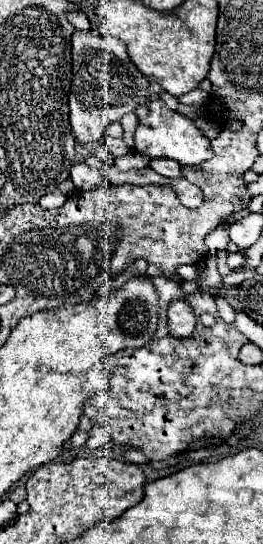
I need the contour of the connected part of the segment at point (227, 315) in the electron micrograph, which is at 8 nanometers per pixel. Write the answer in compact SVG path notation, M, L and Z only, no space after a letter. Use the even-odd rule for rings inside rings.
M215 296L214 297L217 311L219 316L226 322L226 323L233 323L235 319L235 311L234 309L228 304L226 299L222 296Z

